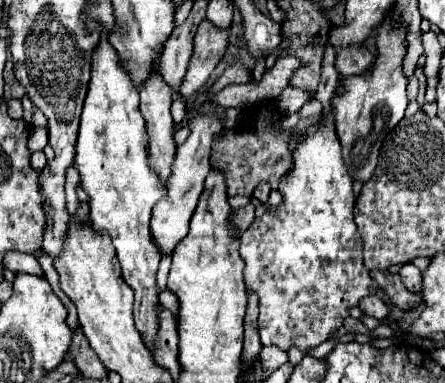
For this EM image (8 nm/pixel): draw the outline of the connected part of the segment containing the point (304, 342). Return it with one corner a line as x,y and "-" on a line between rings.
334,110
320,114
318,122
298,138
292,170
280,180
278,192
284,198
282,204
268,208
262,218
254,218
254,224
250,224
248,232
240,238
240,256
246,262
244,282
246,290
256,294
260,300
258,330
262,344
274,344
282,350
298,346
306,352
308,348
328,340
330,334
342,326
350,306
356,306
360,298
378,290
378,284
362,264
362,240
352,216
352,178
342,160
342,146
334,128

